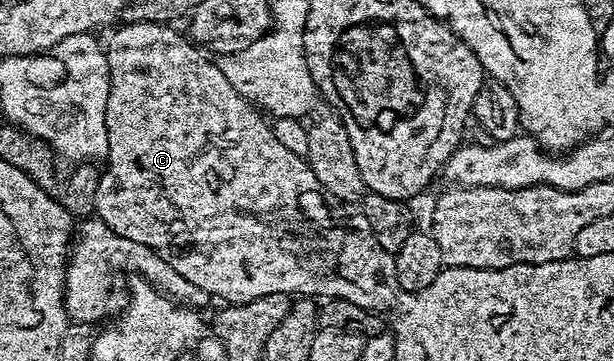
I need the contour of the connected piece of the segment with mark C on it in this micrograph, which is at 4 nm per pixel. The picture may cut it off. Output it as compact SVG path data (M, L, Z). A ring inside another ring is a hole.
M131 22L119 25L119 30L110 38L110 46L105 47L108 68L110 69L110 91L108 92L108 108L106 109L106 170L98 175L98 187L94 197L94 214L116 236L124 236L128 240L136 240L138 244L151 246L160 257L180 276L184 276L194 285L195 291L215 294L226 304L251 302L260 300L260 296L273 294L289 294L291 296L313 296L318 300L343 298L360 308L371 312L393 311L398 305L404 291L400 288L400 280L396 280L396 264L394 255L388 253L376 240L372 228L368 225L368 216L364 216L361 205L344 202L339 203L322 189L320 180L312 172L310 163L301 153L298 154L290 146L285 146L274 135L274 130L265 122L263 111L248 101L232 83L228 76L220 72L217 61L213 57L205 58L203 51L185 33L177 34L173 25L165 22ZM342 209L342 234L330 234L334 230L334 213Z

